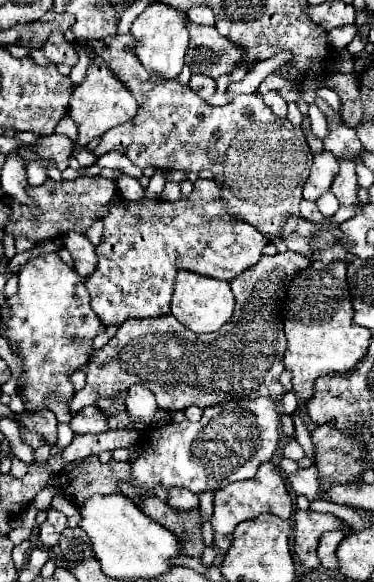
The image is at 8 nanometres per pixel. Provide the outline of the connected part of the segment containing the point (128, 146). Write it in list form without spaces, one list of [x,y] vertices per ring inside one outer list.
[[[115,34],[105,40],[97,40],[91,46],[95,54],[109,64],[111,72],[133,92],[139,104],[133,120],[125,126],[111,128],[101,136],[93,150],[95,156],[117,150],[127,154],[139,168],[153,166],[159,170],[185,172],[211,170],[215,174],[215,182],[221,184],[221,180],[225,180],[225,176],[221,176],[221,168],[225,168],[225,152],[229,152],[233,136],[237,136],[241,128],[249,128],[249,124],[269,124],[277,118],[269,112],[261,96],[255,94],[239,94],[231,104],[215,108],[201,100],[197,92],[189,90],[189,86],[183,86],[177,80],[161,80],[157,72],[149,72],[139,64],[137,54],[133,52],[133,34]]]

